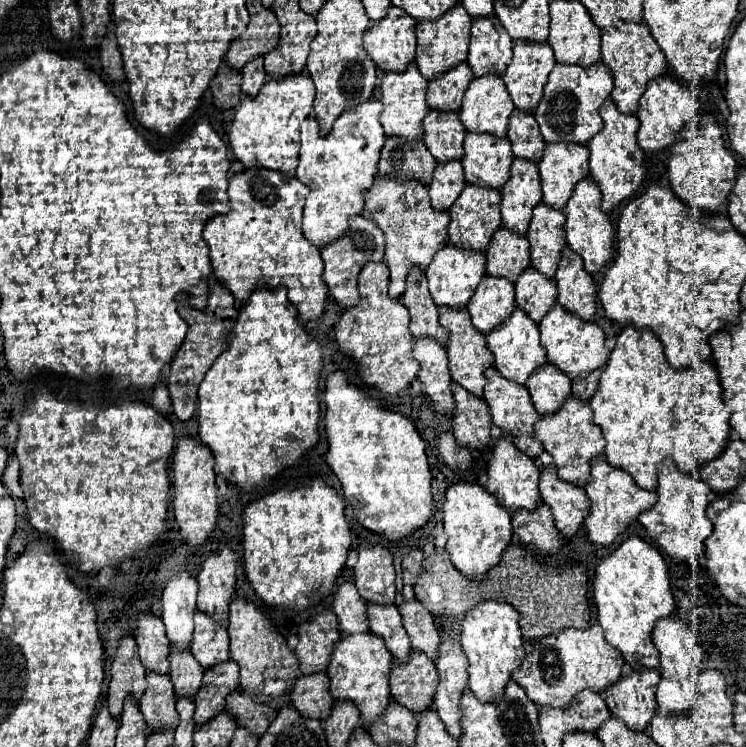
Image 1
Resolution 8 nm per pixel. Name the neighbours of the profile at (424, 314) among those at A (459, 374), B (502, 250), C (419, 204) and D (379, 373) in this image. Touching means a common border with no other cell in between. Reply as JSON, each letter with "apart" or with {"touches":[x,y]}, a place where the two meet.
{"A":{"touches":[443,326]},"B":"apart","C":{"touches":[407,276]},"D":{"touches":[409,319]}}

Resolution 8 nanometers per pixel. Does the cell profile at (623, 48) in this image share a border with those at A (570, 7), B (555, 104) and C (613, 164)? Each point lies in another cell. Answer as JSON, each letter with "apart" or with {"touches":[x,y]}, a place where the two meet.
{"A":{"touches":[600,47]},"B":{"touches":[611,75]},"C":{"touches":[618,109]}}

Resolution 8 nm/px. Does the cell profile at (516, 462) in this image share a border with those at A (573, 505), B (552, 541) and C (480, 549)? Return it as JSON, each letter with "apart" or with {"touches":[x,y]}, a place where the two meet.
{"A":{"touches":[538,487]},"B":{"touches":[526,509]},"C":{"touches":[497,502]}}

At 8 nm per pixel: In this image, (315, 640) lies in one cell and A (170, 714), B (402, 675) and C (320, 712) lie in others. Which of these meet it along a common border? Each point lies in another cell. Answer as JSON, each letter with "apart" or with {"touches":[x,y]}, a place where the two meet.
{"A":"apart","B":"apart","C":{"touches":[314,673]}}

